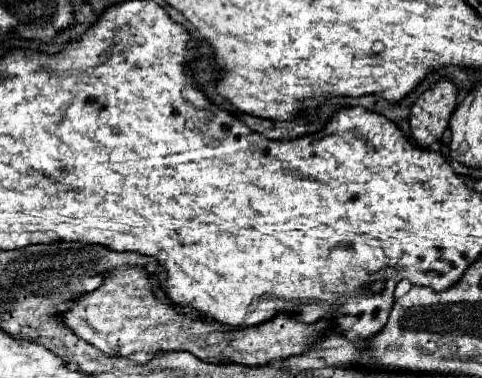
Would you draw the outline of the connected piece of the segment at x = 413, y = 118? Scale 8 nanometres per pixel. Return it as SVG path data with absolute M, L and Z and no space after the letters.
M442 78L410 106L410 134L420 146L428 148L440 140L450 114L456 108L456 96L454 82Z

